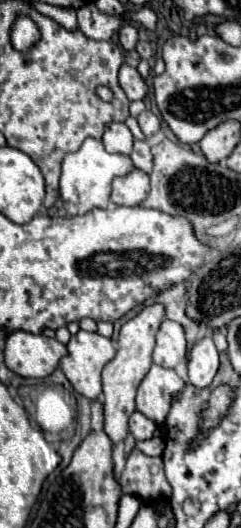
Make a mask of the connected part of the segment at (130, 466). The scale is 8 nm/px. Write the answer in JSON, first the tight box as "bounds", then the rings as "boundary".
{"bounds":[119,450,171,502],"boundary":[[[133,450],[127,456],[125,470],[119,478],[123,494],[137,496],[147,502],[151,498],[169,498],[171,486],[163,472],[163,460],[159,456],[145,456],[139,450]]]}

